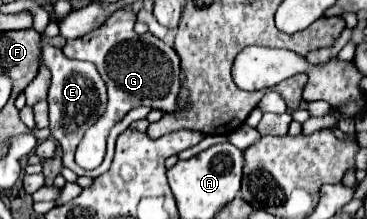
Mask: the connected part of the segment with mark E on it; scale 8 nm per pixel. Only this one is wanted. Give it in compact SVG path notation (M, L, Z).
M42 45L42 57L40 57L48 69L52 71L52 85L50 85L50 91L48 91L48 105L50 105L50 131L52 131L52 137L60 143L64 155L62 155L62 161L64 161L64 167L70 167L72 171L76 171L78 175L90 175L90 177L98 177L102 173L108 171L110 163L112 163L112 157L114 157L114 143L116 143L116 137L118 133L122 133L124 129L130 127L130 123L138 121L138 119L144 119L148 113L150 113L150 107L136 107L136 109L130 109L124 119L112 129L112 133L108 135L108 153L102 161L100 167L92 169L92 171L86 171L82 169L76 161L74 161L74 151L78 147L78 141L82 139L82 135L86 133L86 129L96 123L96 119L104 113L104 107L106 107L106 87L104 87L104 81L100 77L100 73L96 71L96 67L92 67L92 63L88 61L74 61L74 59L68 59L62 49L56 49L52 45Z

